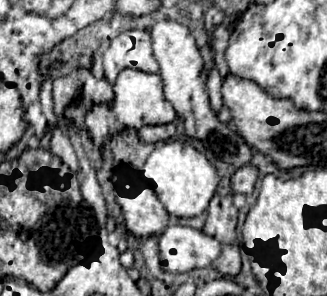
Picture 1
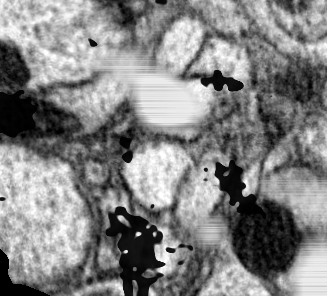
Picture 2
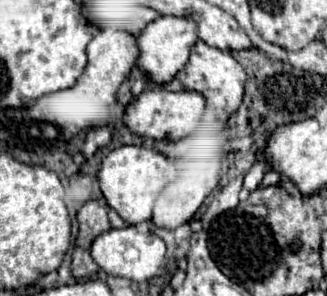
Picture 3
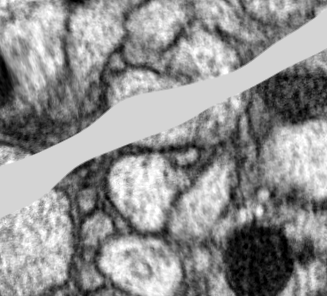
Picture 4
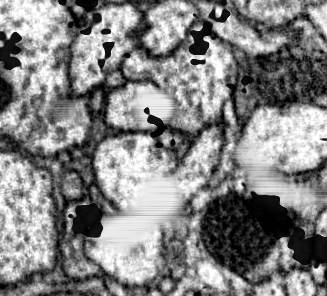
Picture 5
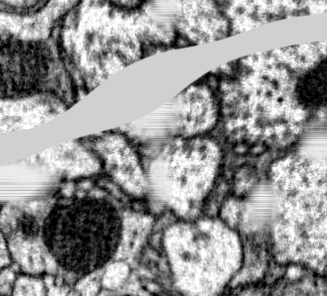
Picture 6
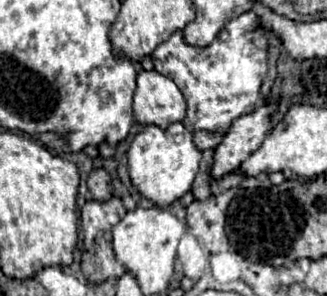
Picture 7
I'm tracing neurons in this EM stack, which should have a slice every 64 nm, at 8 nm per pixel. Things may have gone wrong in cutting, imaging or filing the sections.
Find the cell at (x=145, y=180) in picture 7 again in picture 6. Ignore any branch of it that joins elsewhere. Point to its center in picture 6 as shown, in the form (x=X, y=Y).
(x=183, y=171)

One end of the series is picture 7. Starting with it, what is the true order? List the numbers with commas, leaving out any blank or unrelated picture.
7, 6, 5, 4, 3, 2, 1

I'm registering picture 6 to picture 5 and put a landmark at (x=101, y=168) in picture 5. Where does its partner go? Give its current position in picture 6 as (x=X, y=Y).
(x=213, y=166)

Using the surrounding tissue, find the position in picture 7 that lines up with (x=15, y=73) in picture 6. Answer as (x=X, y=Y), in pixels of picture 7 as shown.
(x=323, y=82)

